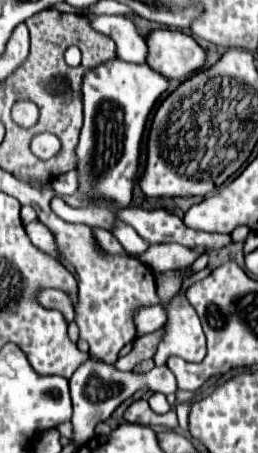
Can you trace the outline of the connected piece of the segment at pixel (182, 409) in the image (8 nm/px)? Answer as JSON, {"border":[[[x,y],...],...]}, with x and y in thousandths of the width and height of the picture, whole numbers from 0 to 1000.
{"border":[[[690,892],[682,914],[690,914],[690,949],[705,958],[729,958],[729,909],[736,909],[736,892]]]}

